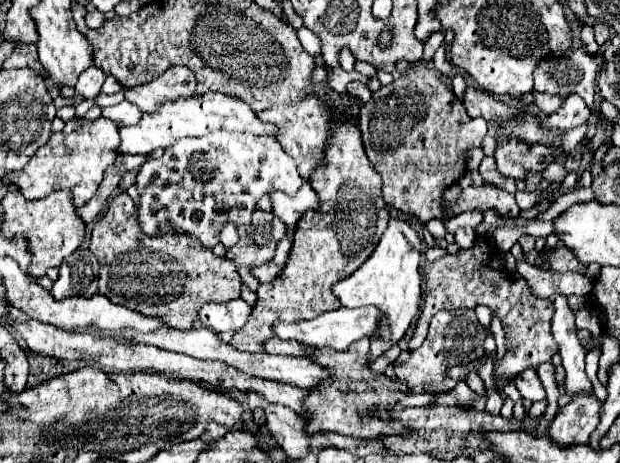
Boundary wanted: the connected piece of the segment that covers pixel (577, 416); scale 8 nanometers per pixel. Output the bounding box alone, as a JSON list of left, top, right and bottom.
[549,392,603,446]

